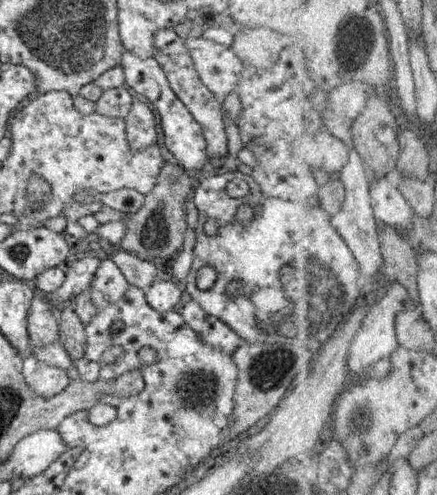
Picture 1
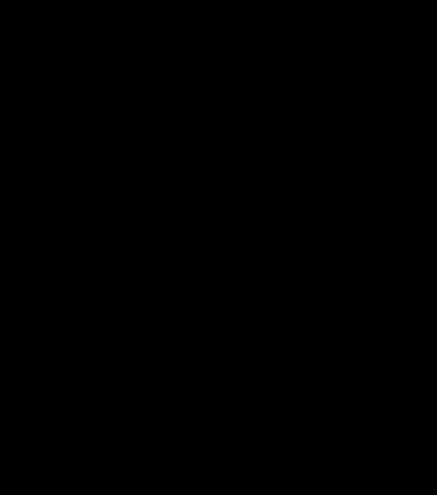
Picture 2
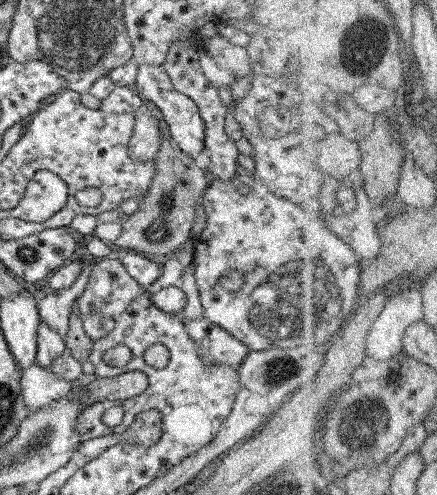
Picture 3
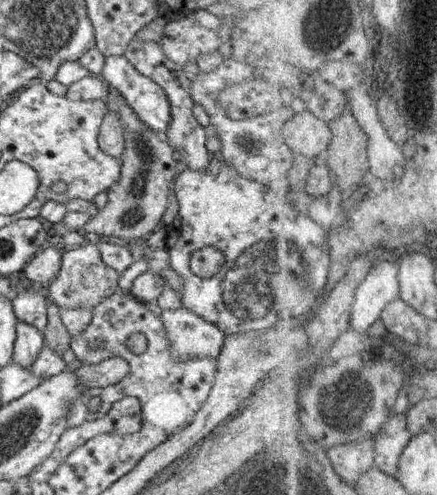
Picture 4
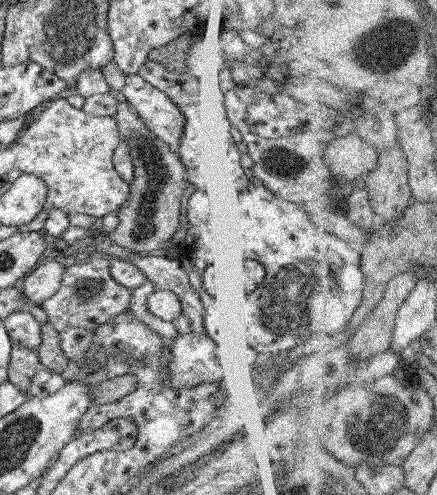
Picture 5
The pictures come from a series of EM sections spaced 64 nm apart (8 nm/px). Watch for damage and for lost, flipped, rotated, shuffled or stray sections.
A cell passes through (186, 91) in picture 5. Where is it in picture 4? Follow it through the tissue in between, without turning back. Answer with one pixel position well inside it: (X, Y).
(189, 138)

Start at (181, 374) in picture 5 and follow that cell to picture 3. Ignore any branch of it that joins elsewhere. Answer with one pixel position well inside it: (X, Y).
(216, 346)

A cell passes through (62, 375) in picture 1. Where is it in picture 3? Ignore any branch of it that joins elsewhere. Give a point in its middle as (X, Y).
(40, 387)

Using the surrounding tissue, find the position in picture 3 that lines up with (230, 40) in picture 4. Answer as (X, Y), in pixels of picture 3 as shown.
(264, 59)

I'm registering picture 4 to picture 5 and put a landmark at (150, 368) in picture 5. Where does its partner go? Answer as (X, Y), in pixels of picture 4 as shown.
(143, 351)

